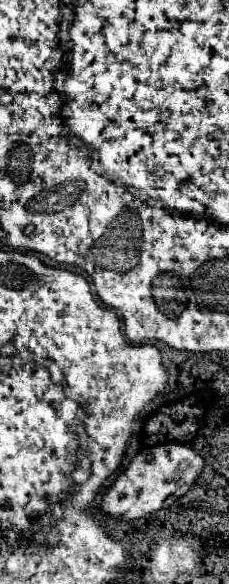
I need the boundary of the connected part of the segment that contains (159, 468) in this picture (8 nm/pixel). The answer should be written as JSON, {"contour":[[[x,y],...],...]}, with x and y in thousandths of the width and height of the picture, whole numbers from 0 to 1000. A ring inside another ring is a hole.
{"contour":[[[721,759],[659,769],[624,769],[572,786],[555,803],[459,841],[432,872],[441,878],[493,889],[590,892],[642,878],[738,868],[755,858],[773,858],[790,848],[808,848],[843,834],[860,813],[886,807],[886,796],[895,796],[886,783],[869,783],[817,762]]]}

